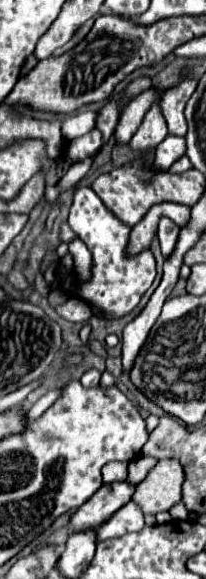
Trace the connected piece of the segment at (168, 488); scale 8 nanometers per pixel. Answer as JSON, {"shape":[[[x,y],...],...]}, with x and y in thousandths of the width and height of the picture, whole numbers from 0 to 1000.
{"shape":[[[767,794],[728,819],[660,839],[641,867],[670,870],[699,888],[825,881],[854,867],[874,867],[883,832],[893,812],[864,794]]]}

